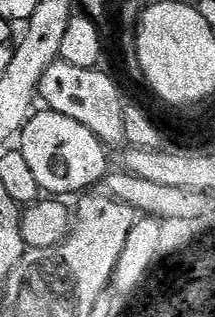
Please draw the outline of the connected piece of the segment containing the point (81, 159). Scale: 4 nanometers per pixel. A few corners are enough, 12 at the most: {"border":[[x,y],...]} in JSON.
{"border":[[34,113],[19,148],[42,191],[77,196],[110,169],[79,120]]}

